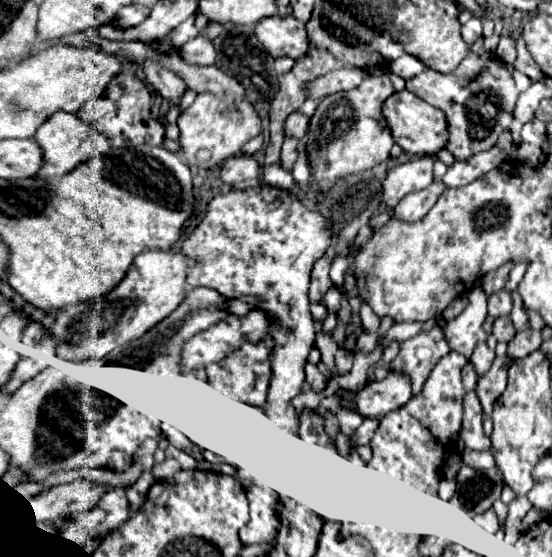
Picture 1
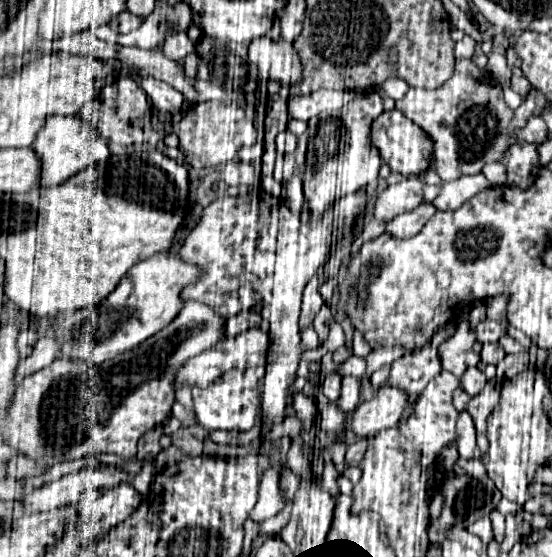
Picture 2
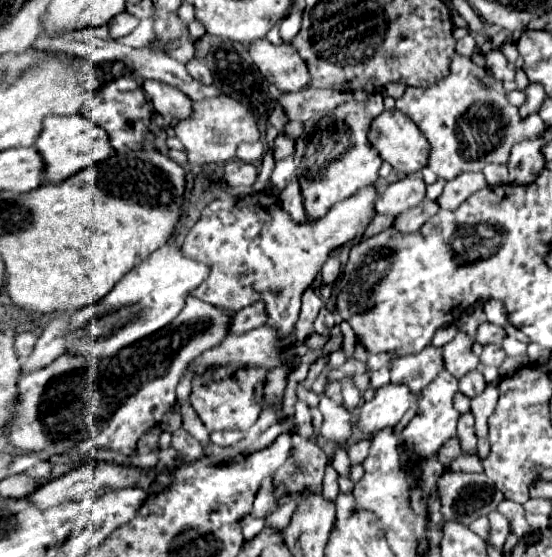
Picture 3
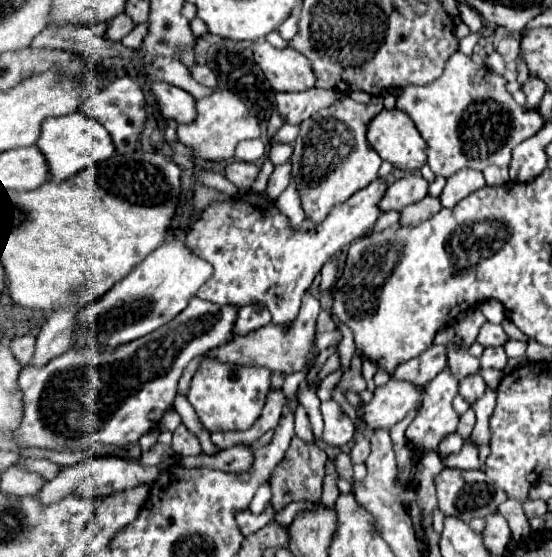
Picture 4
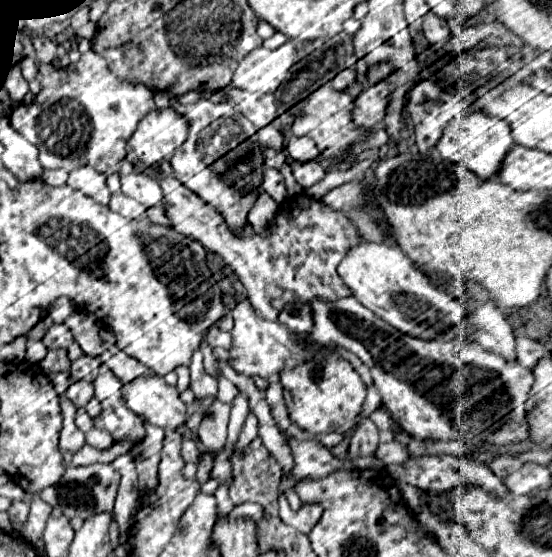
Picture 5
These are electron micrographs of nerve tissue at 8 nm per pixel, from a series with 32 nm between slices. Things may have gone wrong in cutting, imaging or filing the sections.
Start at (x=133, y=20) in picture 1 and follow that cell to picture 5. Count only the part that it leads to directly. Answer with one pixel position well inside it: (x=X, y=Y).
(x=435, y=29)

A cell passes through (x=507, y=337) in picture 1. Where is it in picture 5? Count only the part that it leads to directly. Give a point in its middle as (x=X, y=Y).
(x=56, y=362)

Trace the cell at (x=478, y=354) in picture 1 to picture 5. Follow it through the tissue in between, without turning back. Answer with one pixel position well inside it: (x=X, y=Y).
(x=79, y=392)

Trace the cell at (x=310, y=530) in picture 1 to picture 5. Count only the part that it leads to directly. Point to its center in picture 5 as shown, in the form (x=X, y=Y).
(x=235, y=541)

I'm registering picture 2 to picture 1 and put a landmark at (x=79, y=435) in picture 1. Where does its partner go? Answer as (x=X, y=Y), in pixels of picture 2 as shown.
(x=83, y=428)

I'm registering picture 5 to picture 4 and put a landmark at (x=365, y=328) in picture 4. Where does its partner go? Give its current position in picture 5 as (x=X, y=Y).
(x=186, y=328)

